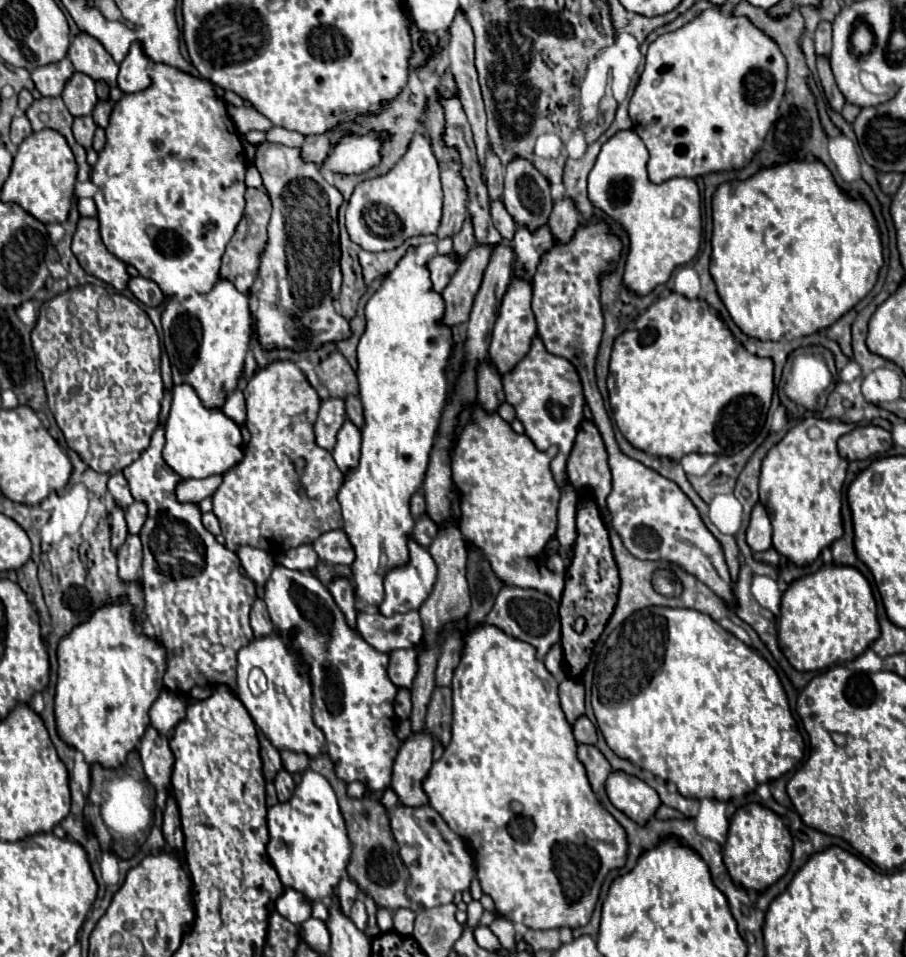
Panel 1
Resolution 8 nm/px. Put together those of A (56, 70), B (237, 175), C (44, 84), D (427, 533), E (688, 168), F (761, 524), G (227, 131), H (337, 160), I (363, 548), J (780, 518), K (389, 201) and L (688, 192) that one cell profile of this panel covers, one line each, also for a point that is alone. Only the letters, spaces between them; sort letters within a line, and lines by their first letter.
A C
B G
D
E
F
H
I
J
K
L

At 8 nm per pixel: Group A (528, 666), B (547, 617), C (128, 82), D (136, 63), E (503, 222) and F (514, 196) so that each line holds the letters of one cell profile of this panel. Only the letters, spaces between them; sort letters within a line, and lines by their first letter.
A
B
C D
E
F

